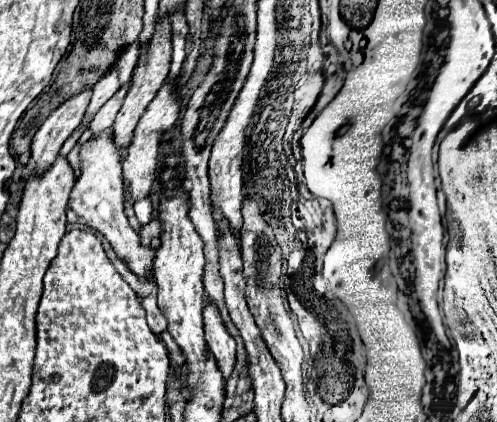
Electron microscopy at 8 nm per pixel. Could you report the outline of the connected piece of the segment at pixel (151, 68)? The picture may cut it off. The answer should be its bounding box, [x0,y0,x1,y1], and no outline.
[114,20,172,158]

